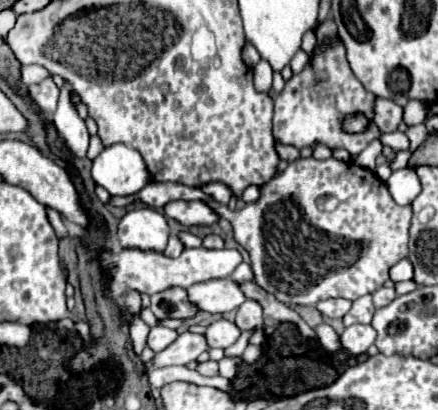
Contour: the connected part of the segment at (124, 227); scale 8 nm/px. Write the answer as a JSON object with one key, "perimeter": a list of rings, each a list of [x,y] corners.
{"perimeter":[[[137,206],[119,222],[119,240],[123,248],[141,248],[163,252],[169,240],[169,224],[165,216],[153,208]]]}

